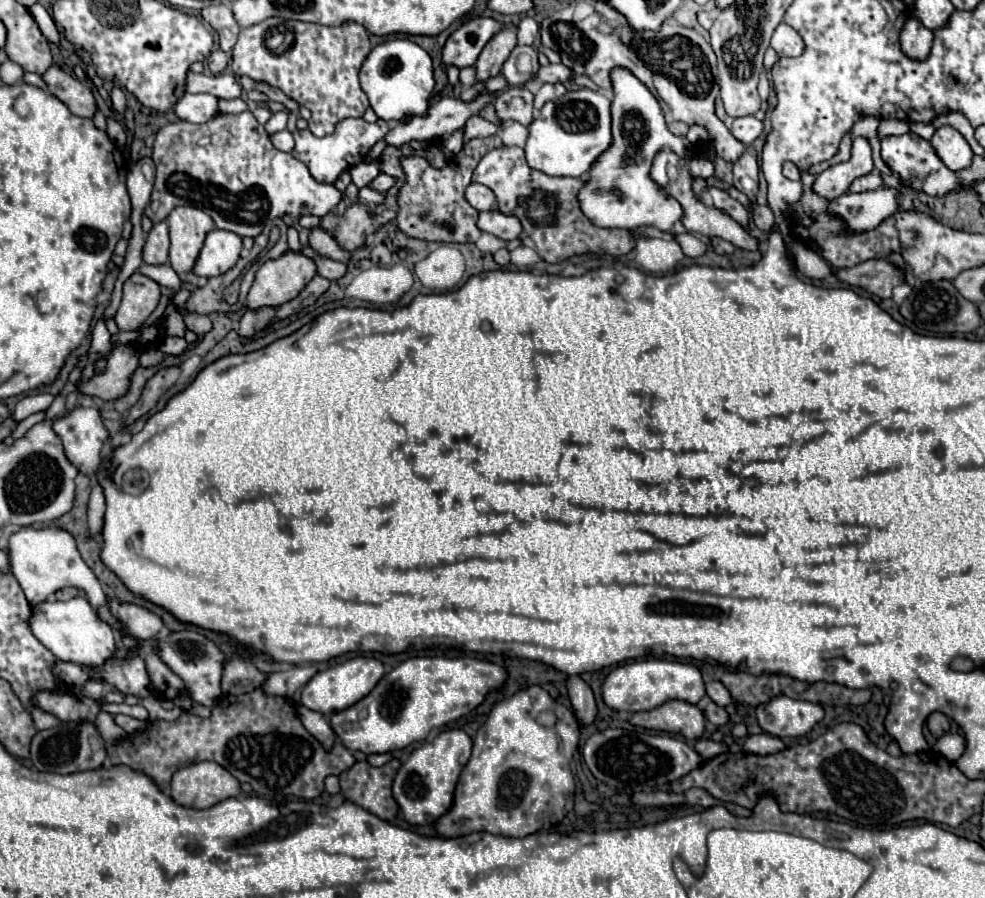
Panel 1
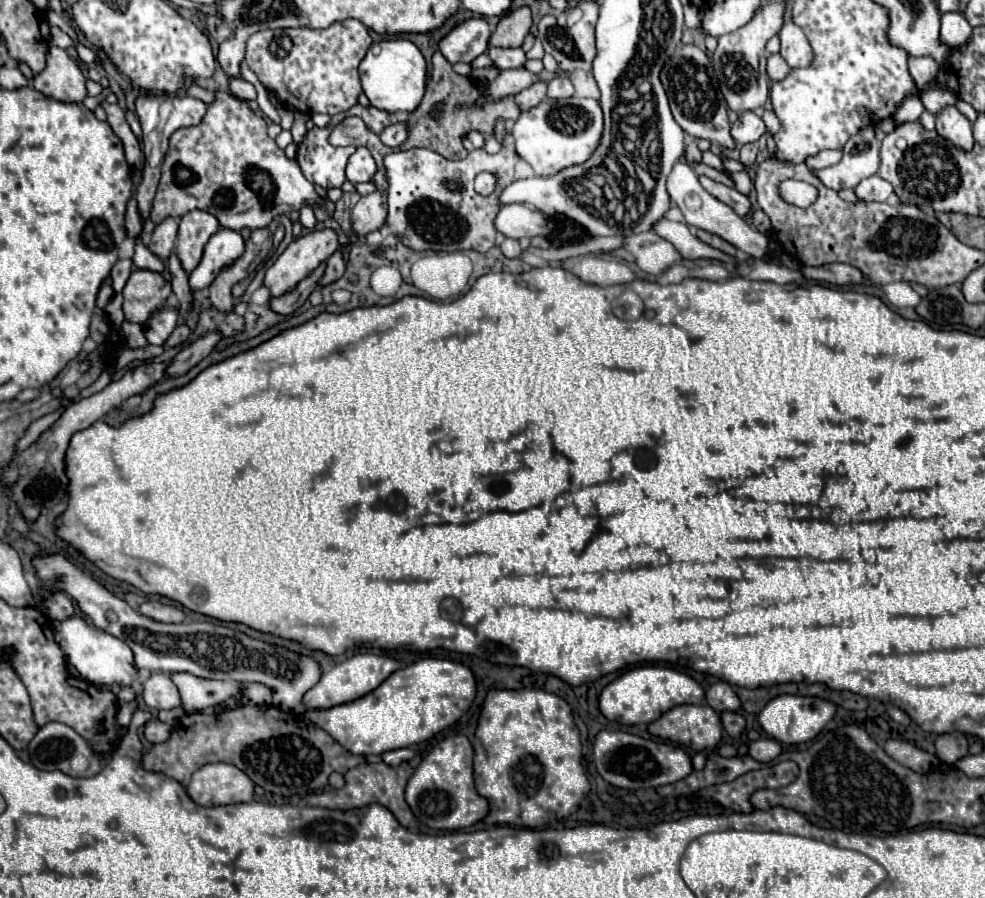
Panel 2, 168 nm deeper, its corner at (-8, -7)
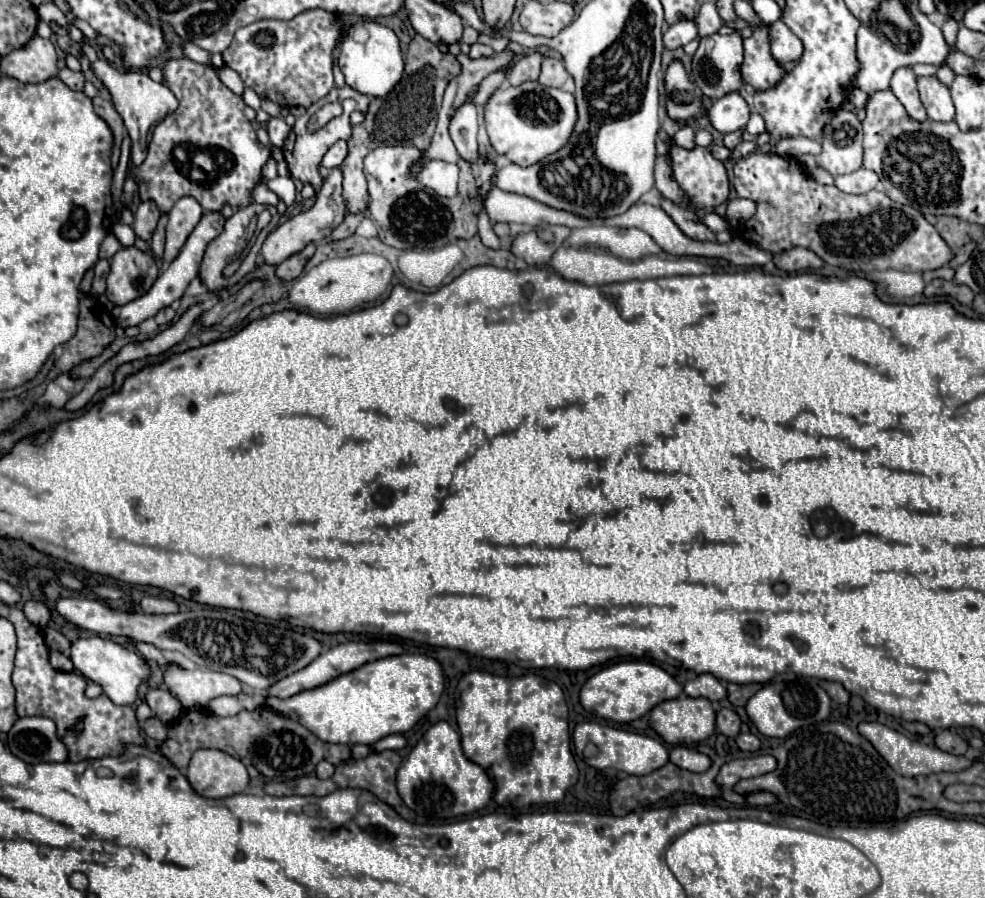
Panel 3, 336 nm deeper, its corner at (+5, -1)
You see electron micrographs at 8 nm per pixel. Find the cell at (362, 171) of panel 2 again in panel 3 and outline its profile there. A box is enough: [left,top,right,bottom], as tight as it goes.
[322,141,348,169]

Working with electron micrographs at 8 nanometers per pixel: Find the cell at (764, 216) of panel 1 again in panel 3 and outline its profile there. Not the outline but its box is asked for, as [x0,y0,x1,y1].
[724,199,756,227]

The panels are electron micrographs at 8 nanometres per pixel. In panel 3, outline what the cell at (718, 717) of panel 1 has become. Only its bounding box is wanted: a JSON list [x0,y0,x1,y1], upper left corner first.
[718,709,740,737]

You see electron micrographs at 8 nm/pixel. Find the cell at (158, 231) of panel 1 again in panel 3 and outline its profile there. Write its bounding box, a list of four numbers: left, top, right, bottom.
[132,201,160,241]

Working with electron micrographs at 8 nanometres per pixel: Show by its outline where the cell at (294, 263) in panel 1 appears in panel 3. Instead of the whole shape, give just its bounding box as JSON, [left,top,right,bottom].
[262,169,346,265]

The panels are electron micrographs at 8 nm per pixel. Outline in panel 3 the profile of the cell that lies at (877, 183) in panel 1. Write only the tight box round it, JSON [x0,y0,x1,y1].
[834,167,880,195]

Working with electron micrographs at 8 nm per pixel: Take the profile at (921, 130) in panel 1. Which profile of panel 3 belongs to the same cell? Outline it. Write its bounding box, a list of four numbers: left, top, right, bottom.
[890,67,926,121]

